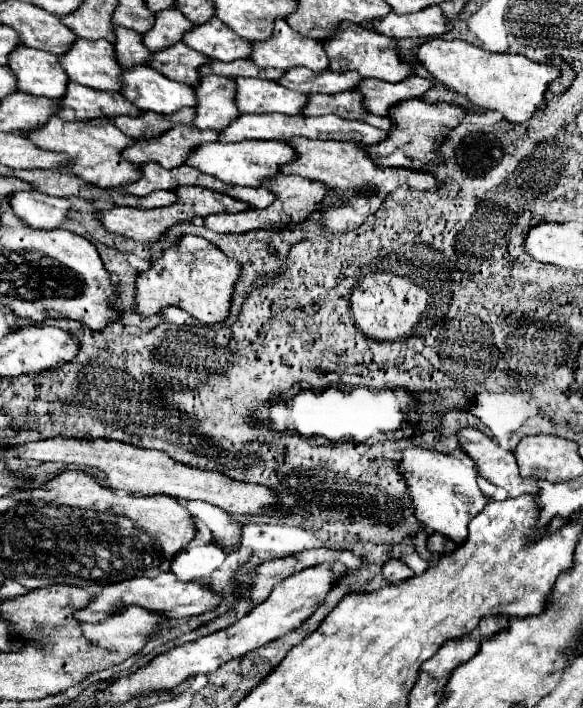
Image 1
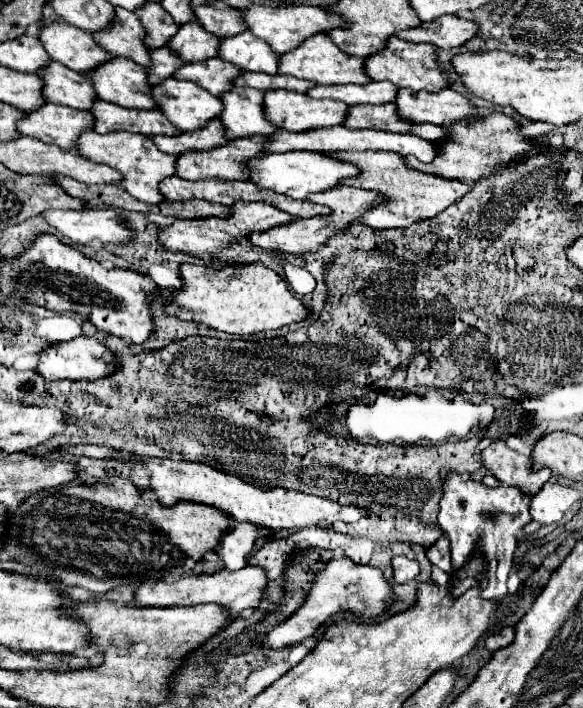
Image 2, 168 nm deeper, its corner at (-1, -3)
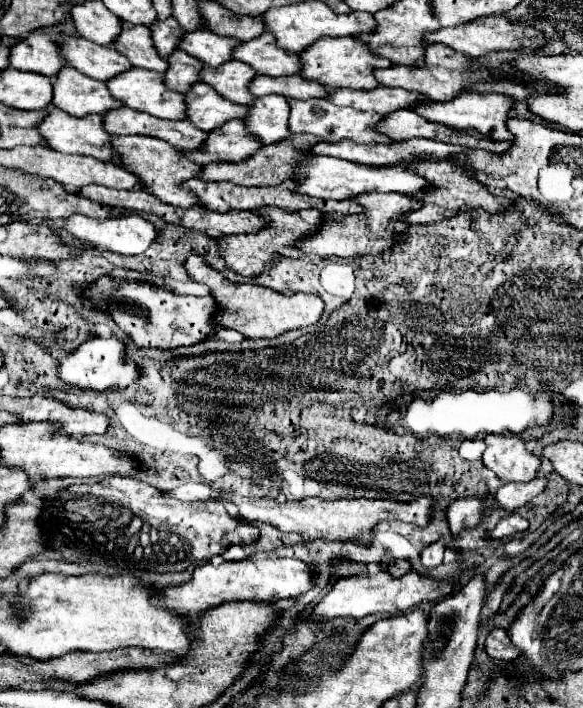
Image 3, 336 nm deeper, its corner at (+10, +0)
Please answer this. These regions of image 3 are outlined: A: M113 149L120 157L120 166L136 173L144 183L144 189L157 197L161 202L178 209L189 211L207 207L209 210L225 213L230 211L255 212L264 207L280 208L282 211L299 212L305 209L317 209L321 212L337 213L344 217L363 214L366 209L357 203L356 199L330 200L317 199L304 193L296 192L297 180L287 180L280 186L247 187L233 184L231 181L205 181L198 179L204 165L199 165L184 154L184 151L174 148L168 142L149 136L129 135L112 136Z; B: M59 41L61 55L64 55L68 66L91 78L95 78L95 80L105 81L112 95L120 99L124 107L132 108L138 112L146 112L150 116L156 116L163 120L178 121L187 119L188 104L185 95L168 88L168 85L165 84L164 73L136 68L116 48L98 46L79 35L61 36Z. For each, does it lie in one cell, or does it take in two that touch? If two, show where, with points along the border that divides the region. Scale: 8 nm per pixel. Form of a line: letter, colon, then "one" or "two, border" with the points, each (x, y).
A: two, border (197, 178), (187, 179), (183, 186), (192, 191), (203, 205)
B: two, border (134, 67), (112, 77), (106, 82)

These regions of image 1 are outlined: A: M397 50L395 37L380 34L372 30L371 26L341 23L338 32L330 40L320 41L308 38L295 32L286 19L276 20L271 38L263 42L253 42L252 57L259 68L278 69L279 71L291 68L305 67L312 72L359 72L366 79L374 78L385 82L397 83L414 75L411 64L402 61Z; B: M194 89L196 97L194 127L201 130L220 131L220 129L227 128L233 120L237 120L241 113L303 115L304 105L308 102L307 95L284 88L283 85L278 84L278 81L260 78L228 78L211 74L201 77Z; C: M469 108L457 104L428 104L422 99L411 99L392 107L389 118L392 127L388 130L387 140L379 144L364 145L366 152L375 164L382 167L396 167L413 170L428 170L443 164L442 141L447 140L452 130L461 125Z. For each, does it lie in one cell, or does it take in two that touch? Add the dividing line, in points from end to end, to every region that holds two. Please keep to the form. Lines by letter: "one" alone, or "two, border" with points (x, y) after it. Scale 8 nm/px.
A: two, border (324, 41), (323, 46), (329, 63), (328, 69)
B: two, border (234, 78), (234, 104), (241, 112)
C: one

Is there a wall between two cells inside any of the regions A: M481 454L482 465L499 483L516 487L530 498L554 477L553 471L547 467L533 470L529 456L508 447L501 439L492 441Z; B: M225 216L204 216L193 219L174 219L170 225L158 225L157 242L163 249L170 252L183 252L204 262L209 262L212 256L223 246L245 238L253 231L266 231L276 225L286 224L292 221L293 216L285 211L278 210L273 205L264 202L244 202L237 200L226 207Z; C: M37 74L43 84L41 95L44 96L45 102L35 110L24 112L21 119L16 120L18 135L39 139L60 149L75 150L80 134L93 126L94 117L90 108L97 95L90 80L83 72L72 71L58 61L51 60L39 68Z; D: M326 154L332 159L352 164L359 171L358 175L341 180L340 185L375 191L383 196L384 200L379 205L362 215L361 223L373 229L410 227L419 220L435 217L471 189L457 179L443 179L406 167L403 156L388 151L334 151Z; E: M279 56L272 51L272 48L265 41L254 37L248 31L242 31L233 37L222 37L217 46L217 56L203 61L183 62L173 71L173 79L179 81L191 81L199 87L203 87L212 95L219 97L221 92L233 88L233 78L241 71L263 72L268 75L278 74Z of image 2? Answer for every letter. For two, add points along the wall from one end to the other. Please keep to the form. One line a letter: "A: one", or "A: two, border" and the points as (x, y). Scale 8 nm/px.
A: one
B: one
C: two, border (45, 102), (56, 102), (74, 108), (89, 110)
D: one
E: two, border (217, 56), (228, 60), (241, 70)

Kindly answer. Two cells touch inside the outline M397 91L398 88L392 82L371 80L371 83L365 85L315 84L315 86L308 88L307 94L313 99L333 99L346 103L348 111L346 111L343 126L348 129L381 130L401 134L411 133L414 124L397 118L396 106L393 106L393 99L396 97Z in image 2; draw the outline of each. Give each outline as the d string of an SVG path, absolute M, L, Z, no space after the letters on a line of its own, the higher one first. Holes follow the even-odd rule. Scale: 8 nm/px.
M371 80L371 83L365 85L315 84L315 86L308 88L307 94L313 99L333 99L350 106L393 103L397 91L398 88L392 82Z
M393 103L348 106L343 126L348 129L381 130L392 133L411 133L412 123L397 118Z

